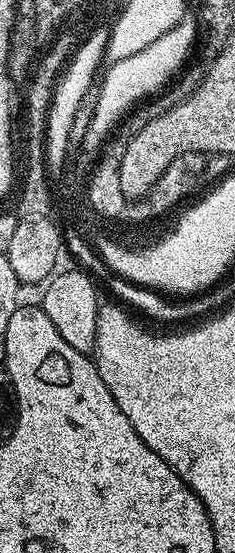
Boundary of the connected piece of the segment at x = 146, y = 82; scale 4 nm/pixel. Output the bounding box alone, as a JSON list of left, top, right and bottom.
[79,16,199,154]

